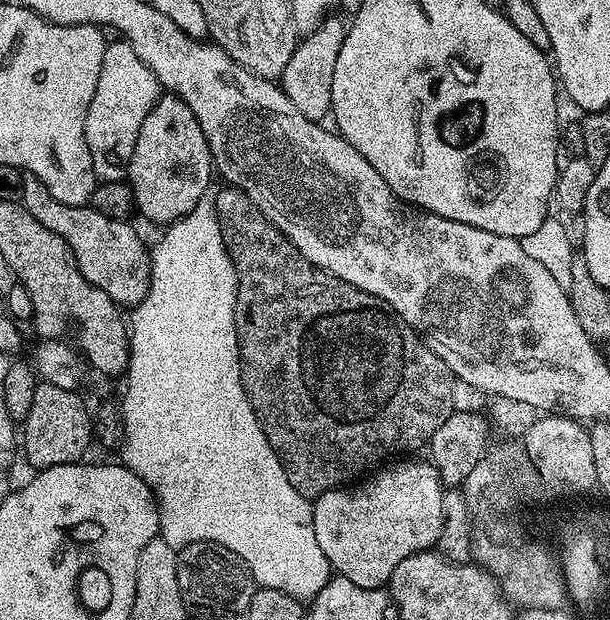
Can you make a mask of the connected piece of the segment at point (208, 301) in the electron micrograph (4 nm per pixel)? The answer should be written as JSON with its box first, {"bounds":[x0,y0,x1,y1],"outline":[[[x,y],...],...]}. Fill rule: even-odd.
{"bounds":[119,196,330,600],"outline":[[[205,196],[194,204],[186,216],[182,216],[177,222],[171,223],[168,230],[160,238],[160,243],[151,247],[152,279],[148,295],[143,302],[139,302],[131,311],[130,337],[128,340],[128,391],[122,401],[123,439],[119,447],[119,461],[130,472],[134,472],[144,481],[153,494],[156,495],[156,504],[160,508],[160,533],[159,537],[166,540],[179,552],[184,546],[195,542],[217,542],[230,552],[234,552],[245,564],[251,568],[257,587],[274,588],[286,592],[290,596],[301,600],[311,600],[328,583],[330,567],[326,556],[322,553],[322,547],[318,539],[314,537],[314,520],[312,519],[312,502],[304,498],[290,484],[286,472],[282,468],[280,458],[270,448],[270,440],[266,440],[266,432],[250,404],[250,400],[244,391],[242,384],[242,372],[240,371],[240,345],[238,344],[238,332],[236,331],[236,269],[222,236],[220,221],[216,215],[216,203],[211,197]]]}

